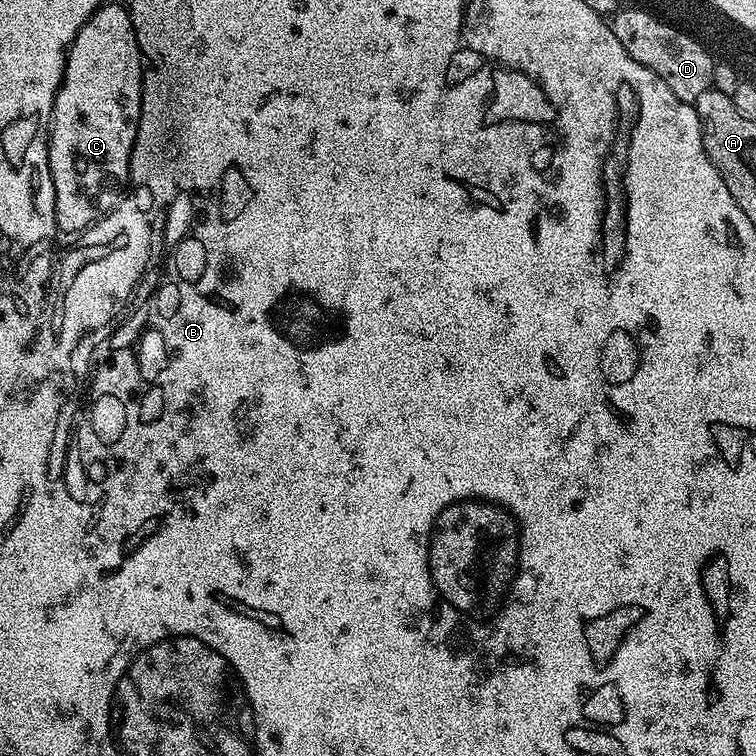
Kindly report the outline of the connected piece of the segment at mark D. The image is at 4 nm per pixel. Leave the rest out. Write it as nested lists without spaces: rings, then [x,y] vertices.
[[[625,6],[611,17],[612,33],[618,42],[646,70],[650,70],[659,78],[661,85],[669,88],[682,102],[695,105],[698,94],[712,87],[712,65],[714,57],[708,53],[705,45],[693,41],[687,31],[679,32],[679,27],[665,23],[657,23],[651,11]]]

